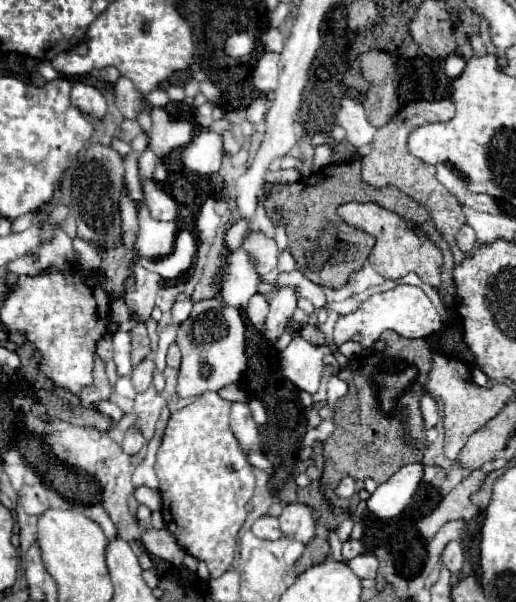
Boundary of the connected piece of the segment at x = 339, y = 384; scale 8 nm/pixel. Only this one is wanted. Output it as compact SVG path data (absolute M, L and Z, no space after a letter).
M329 375L327 377L327 405L329 405L331 413L335 409L335 401L339 397L343 397L345 393L347 393L347 383L341 381L337 375Z

